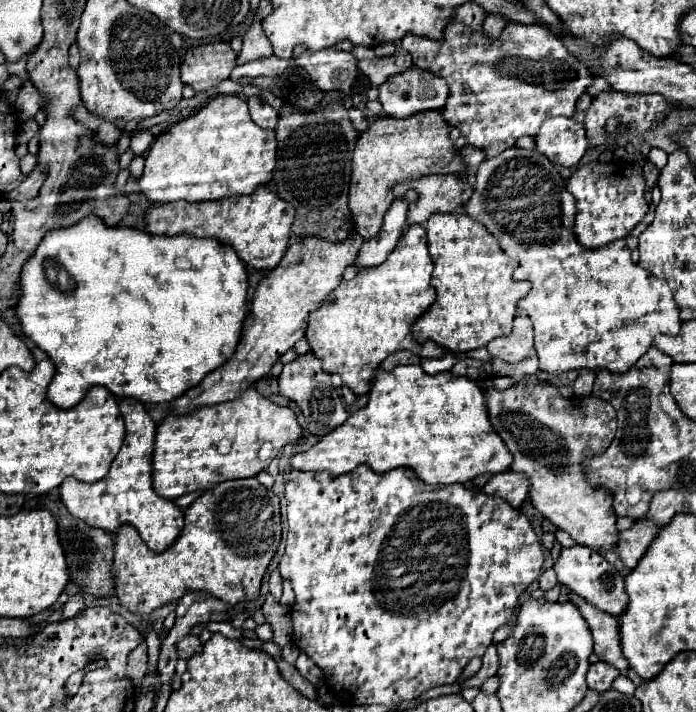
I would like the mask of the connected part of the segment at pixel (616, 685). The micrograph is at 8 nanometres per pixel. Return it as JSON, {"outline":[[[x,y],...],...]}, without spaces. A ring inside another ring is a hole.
{"outline":[[[620,675],[620,677],[614,679],[612,689],[620,689],[620,693],[628,693],[628,695],[632,695],[634,689],[636,689],[636,683],[630,681],[626,675]]]}

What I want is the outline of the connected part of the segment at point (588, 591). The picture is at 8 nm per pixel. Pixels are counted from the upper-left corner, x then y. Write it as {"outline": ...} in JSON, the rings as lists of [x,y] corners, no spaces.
{"outline":[[[584,545],[564,547],[558,555],[558,559],[554,561],[554,571],[558,575],[558,583],[576,591],[580,597],[590,601],[594,607],[598,607],[610,615],[616,615],[616,617],[624,611],[626,593],[624,593],[624,579],[622,579],[620,571],[614,565],[610,565],[600,553],[594,553],[590,547],[584,547]]]}

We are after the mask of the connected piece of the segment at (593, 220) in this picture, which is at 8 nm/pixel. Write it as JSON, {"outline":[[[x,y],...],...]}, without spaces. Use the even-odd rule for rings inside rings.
{"outline":[[[592,161],[572,173],[572,177],[566,181],[566,189],[576,197],[574,235],[578,243],[586,249],[596,249],[626,237],[628,231],[636,223],[640,223],[648,211],[648,203],[644,199],[646,183],[642,175],[642,165],[638,163],[614,165],[614,163]],[[614,167],[618,169],[618,177]]]}

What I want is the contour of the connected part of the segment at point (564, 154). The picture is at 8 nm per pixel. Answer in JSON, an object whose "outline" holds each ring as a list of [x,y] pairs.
{"outline":[[[552,117],[540,127],[536,145],[538,151],[552,163],[572,167],[584,157],[586,149],[590,147],[590,139],[582,123],[576,123],[568,117]]]}

